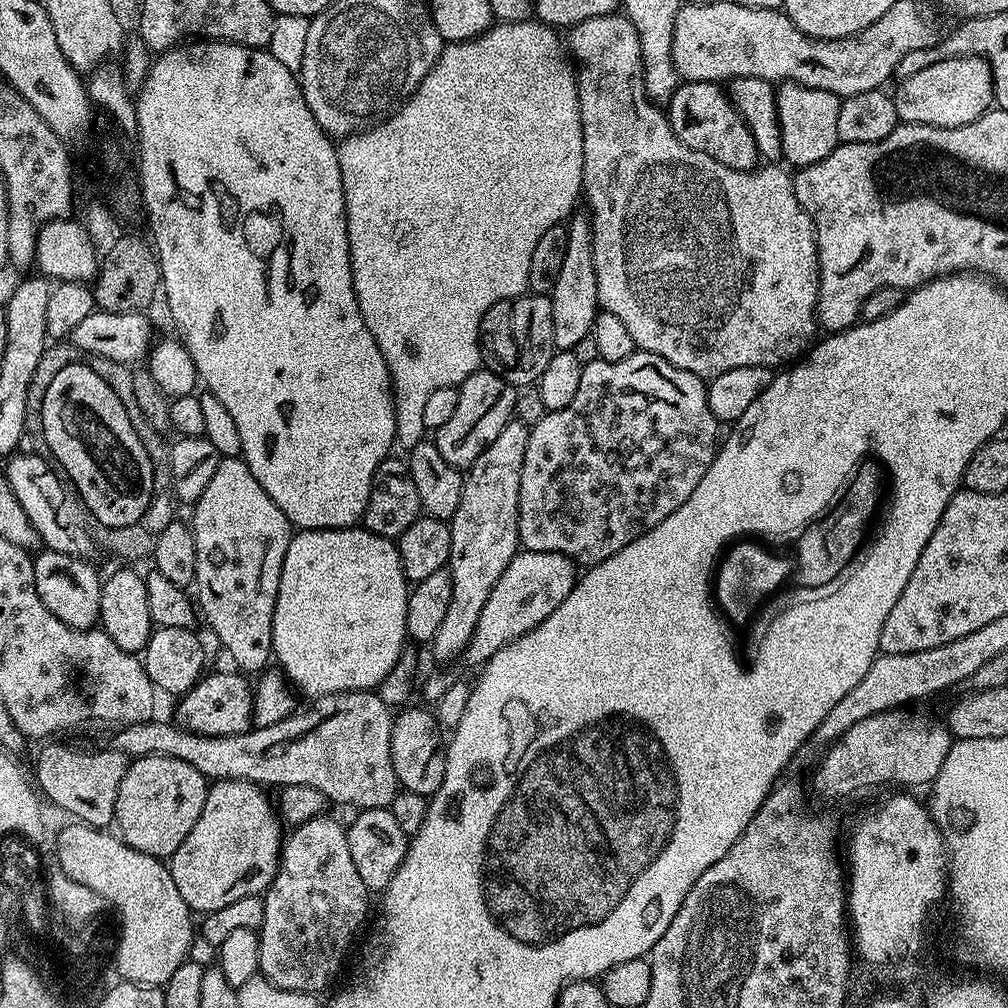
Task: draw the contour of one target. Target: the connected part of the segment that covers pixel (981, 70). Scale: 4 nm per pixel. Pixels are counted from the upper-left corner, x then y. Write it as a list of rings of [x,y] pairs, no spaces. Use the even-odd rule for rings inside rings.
[[[963,56],[950,58],[946,62],[934,62],[934,66],[926,66],[926,70],[922,70],[919,74],[910,74],[910,78],[899,81],[898,87],[900,89],[894,92],[896,115],[905,124],[929,124],[939,128],[962,126],[974,122],[994,104],[992,71],[980,56]]]

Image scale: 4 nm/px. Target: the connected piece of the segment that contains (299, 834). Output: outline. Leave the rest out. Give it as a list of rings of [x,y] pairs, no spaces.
[[[317,814],[312,819],[307,820],[305,824],[295,825],[291,829],[292,837],[283,841],[280,850],[280,869],[276,872],[275,878],[270,882],[270,886],[264,893],[262,899],[264,910],[262,912],[262,926],[259,928],[260,934],[260,972],[267,977],[272,984],[280,989],[294,990],[295,992],[310,992],[320,994],[320,991],[326,989],[337,976],[348,950],[351,948],[360,927],[364,924],[364,919],[368,916],[368,899],[370,893],[368,887],[362,882],[358,875],[357,868],[354,867],[354,858],[350,858],[350,846],[348,845],[348,834],[345,825],[339,824],[336,820],[331,820],[328,814]]]

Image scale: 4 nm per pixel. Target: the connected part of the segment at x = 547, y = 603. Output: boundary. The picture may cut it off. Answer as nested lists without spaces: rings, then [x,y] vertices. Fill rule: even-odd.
[[[517,551],[502,578],[498,578],[494,590],[490,590],[486,606],[482,606],[478,626],[474,626],[474,634],[466,649],[469,662],[483,666],[491,656],[498,654],[498,650],[502,650],[502,646],[534,630],[547,616],[554,614],[558,606],[562,606],[577,579],[577,565],[569,556],[557,552]]]

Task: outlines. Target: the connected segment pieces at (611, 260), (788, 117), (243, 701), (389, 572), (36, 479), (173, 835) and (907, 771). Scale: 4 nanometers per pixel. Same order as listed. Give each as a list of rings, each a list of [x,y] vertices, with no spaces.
[[[623,14],[595,16],[578,22],[574,27],[567,29],[566,48],[567,51],[568,48],[572,51],[578,106],[582,118],[582,150],[584,151],[582,196],[585,201],[588,199],[586,211],[592,218],[592,257],[598,286],[597,305],[603,311],[615,314],[626,325],[626,330],[630,330],[630,338],[634,338],[639,351],[658,354],[666,358],[666,362],[701,378],[726,374],[726,370],[738,370],[738,366],[762,366],[763,368],[784,366],[795,361],[801,354],[807,353],[813,343],[812,335],[818,332],[816,303],[820,285],[820,267],[816,249],[816,227],[812,225],[812,216],[806,214],[806,210],[794,194],[793,177],[787,176],[782,169],[776,168],[780,166],[764,166],[768,168],[757,166],[751,172],[734,170],[730,166],[722,166],[722,162],[698,150],[690,150],[690,146],[681,142],[674,134],[667,115],[653,104],[646,94],[642,70],[642,46],[638,42],[638,30],[634,30],[627,16]]]
[[[784,82],[775,89],[776,117],[780,123],[782,138],[782,157],[799,170],[814,162],[822,162],[822,158],[835,150],[840,143],[838,138],[838,110],[841,97],[830,94],[826,90],[814,90],[810,86]]]
[[[239,671],[212,672],[201,675],[196,685],[179,697],[180,705],[176,708],[175,723],[185,728],[187,732],[197,732],[203,736],[237,736],[252,727],[252,694],[254,691],[251,683],[247,684],[245,677]]]
[[[363,526],[350,528],[310,528],[295,533],[286,550],[286,558],[282,562],[282,574],[278,582],[278,598],[274,606],[274,622],[272,623],[272,650],[275,663],[284,673],[289,685],[301,697],[319,698],[330,696],[339,692],[362,692],[365,690],[379,689],[381,682],[394,670],[394,666],[400,661],[406,651],[404,640],[408,636],[406,630],[406,606],[410,581],[404,577],[402,562],[400,561],[400,549],[389,537],[379,536],[368,531]]]
[[[13,455],[7,461],[9,464],[6,465],[6,471],[10,490],[14,490],[14,498],[18,498],[18,506],[26,510],[26,518],[30,518],[30,526],[38,530],[41,545],[49,552],[61,552],[81,558],[91,557],[92,548],[94,549],[93,533],[90,530],[88,533],[88,528],[84,524],[68,524],[68,508],[64,505],[65,481],[58,475],[57,469],[40,456],[20,455]]]
[[[138,756],[129,763],[126,778],[122,778],[122,786],[118,786],[118,802],[116,803],[115,827],[124,843],[142,854],[150,854],[157,858],[171,858],[186,842],[186,834],[194,830],[194,822],[198,822],[198,814],[202,814],[202,806],[206,806],[206,794],[210,787],[207,776],[203,776],[190,762],[182,762],[169,756]]]
[[[912,710],[879,712],[850,726],[819,757],[812,776],[813,794],[820,800],[840,800],[871,784],[931,785],[938,770],[942,770],[942,762],[946,762],[954,740],[943,719],[908,711]]]

